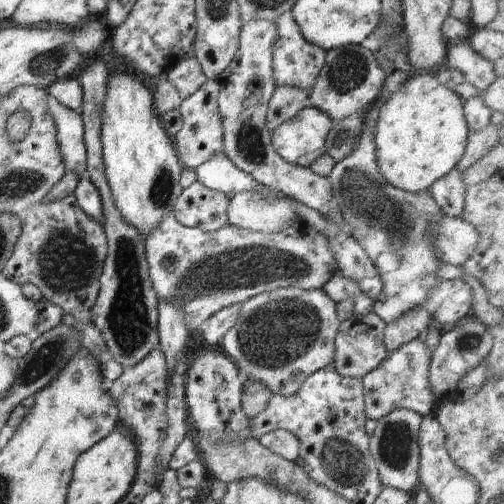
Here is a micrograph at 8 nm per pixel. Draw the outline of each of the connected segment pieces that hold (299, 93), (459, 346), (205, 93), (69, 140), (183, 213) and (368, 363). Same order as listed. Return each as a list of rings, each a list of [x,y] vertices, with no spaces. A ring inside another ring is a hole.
[[[277,86],[266,111],[266,130],[276,130],[298,112],[310,106],[310,91],[294,86]]]
[[[474,317],[448,327],[441,334],[438,346],[433,351],[430,361],[430,384],[436,400],[442,396],[454,394],[458,388],[458,382],[478,364],[485,360],[493,347],[493,336],[489,331],[488,325],[478,322]]]
[[[208,79],[202,86],[185,98],[180,104],[180,114],[182,118],[182,128],[174,136],[175,149],[184,168],[196,169],[204,164],[208,158],[214,154],[224,154],[224,130],[222,126],[222,116],[218,106],[218,94],[221,86],[215,79]]]
[[[46,94],[46,106],[54,118],[57,128],[58,144],[62,150],[62,162],[66,170],[76,172],[78,178],[85,179],[87,150],[84,137],[85,128],[81,115],[62,106],[54,96]]]
[[[196,181],[182,189],[173,215],[182,226],[212,232],[229,224],[226,216],[228,202],[222,192],[210,190],[202,182]]]
[[[374,311],[366,316],[355,313],[350,318],[340,322],[335,338],[333,362],[338,374],[348,378],[362,379],[363,376],[366,376],[366,374],[382,364],[382,361],[387,357],[387,348],[384,346],[383,341],[386,325],[374,314]]]

